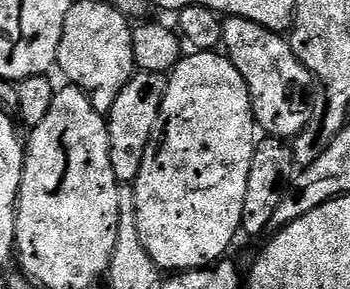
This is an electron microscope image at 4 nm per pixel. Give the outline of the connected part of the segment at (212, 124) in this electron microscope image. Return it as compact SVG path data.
M218 50L184 54L169 73L165 101L161 101L161 113L145 149L141 173L137 173L133 184L137 233L160 272L207 269L226 256L223 254L241 231L245 184L249 182L249 165L257 142L255 131L257 124L247 82L226 54Z

